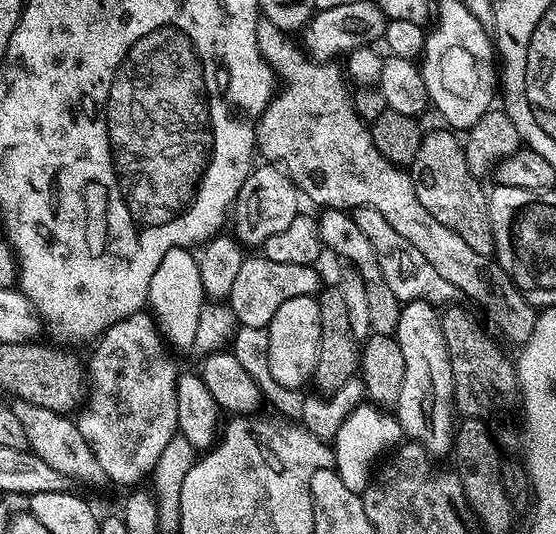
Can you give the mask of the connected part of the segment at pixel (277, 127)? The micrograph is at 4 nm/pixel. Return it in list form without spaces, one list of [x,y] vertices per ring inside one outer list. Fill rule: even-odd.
[[[266,21],[260,22],[259,28],[257,29],[257,41],[259,42],[261,53],[267,58],[267,64],[270,65],[271,70],[275,72],[276,76],[278,76],[282,82],[283,79],[287,82],[287,89],[285,91],[280,90],[278,94],[272,98],[270,105],[267,106],[265,113],[259,119],[259,123],[255,127],[255,142],[257,144],[258,154],[260,156],[263,154],[264,157],[267,158],[264,160],[266,160],[268,164],[282,167],[283,170],[290,175],[295,186],[299,188],[300,192],[302,192],[306,198],[308,195],[313,202],[323,203],[319,205],[322,205],[324,208],[354,209],[356,207],[372,207],[373,209],[377,209],[377,213],[381,213],[381,217],[385,217],[385,221],[389,221],[389,225],[393,225],[393,229],[397,229],[397,233],[401,233],[401,237],[405,237],[405,241],[409,241],[409,245],[413,245],[413,249],[417,249],[417,253],[421,253],[421,257],[425,257],[425,261],[429,261],[429,265],[433,265],[433,269],[437,269],[437,273],[441,273],[441,277],[445,277],[445,281],[449,281],[449,285],[458,292],[458,294],[460,291],[465,298],[472,299],[472,301],[487,314],[488,320],[486,319],[486,322],[490,324],[492,328],[495,326],[511,343],[516,343],[516,345],[526,343],[527,339],[533,333],[537,318],[537,311],[533,304],[529,302],[528,299],[525,299],[523,294],[515,288],[515,282],[503,272],[503,268],[499,266],[498,262],[491,261],[491,264],[487,264],[487,262],[489,262],[488,256],[482,255],[481,253],[473,253],[473,249],[469,249],[469,245],[465,245],[465,241],[461,241],[461,237],[457,237],[457,233],[453,233],[453,229],[441,225],[441,221],[437,221],[437,217],[433,217],[433,213],[429,213],[429,209],[425,209],[425,205],[421,205],[421,201],[417,201],[417,189],[413,185],[410,174],[408,174],[406,170],[395,166],[389,162],[389,160],[383,159],[381,153],[377,151],[376,145],[371,140],[371,132],[368,124],[360,118],[357,111],[354,109],[352,92],[350,90],[347,92],[346,87],[343,85],[344,76],[341,74],[341,71],[341,76],[339,76],[339,71],[335,68],[335,65],[324,65],[308,59],[296,44],[295,48],[287,39],[290,38],[288,38],[284,32],[278,31],[272,23]]]

